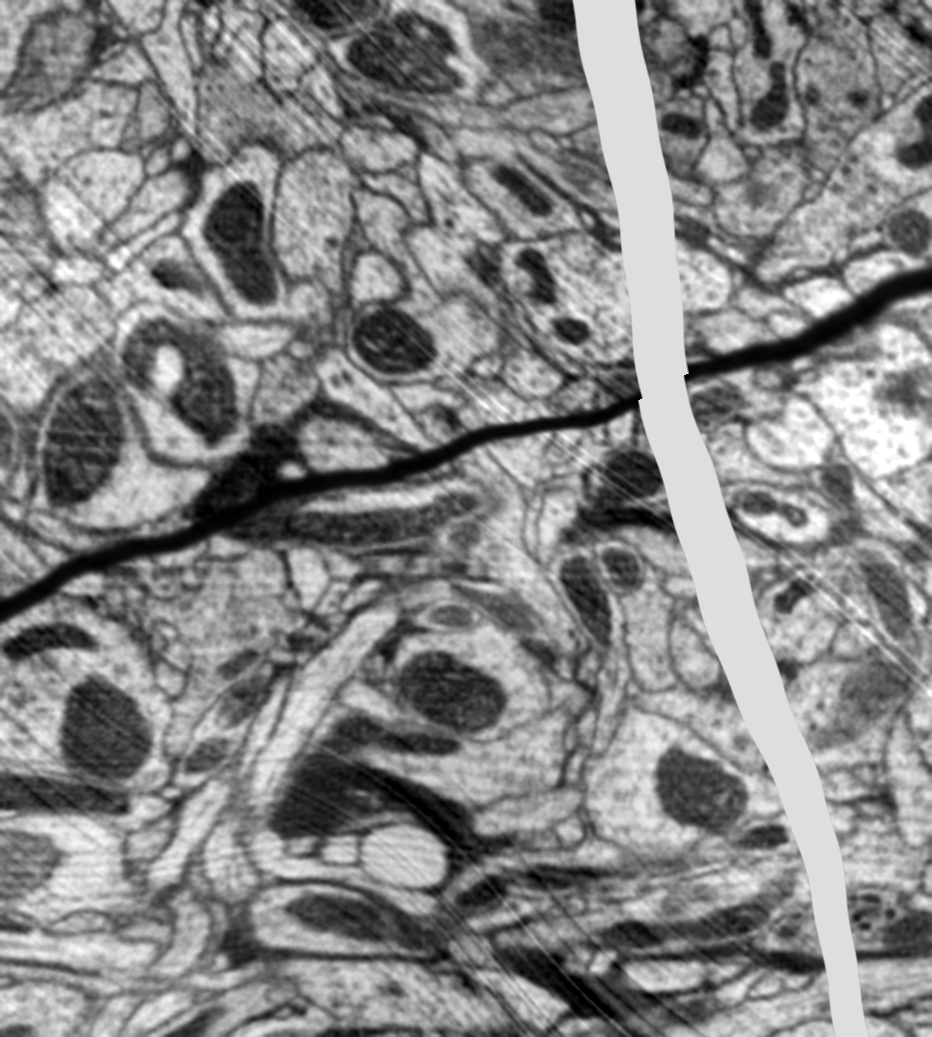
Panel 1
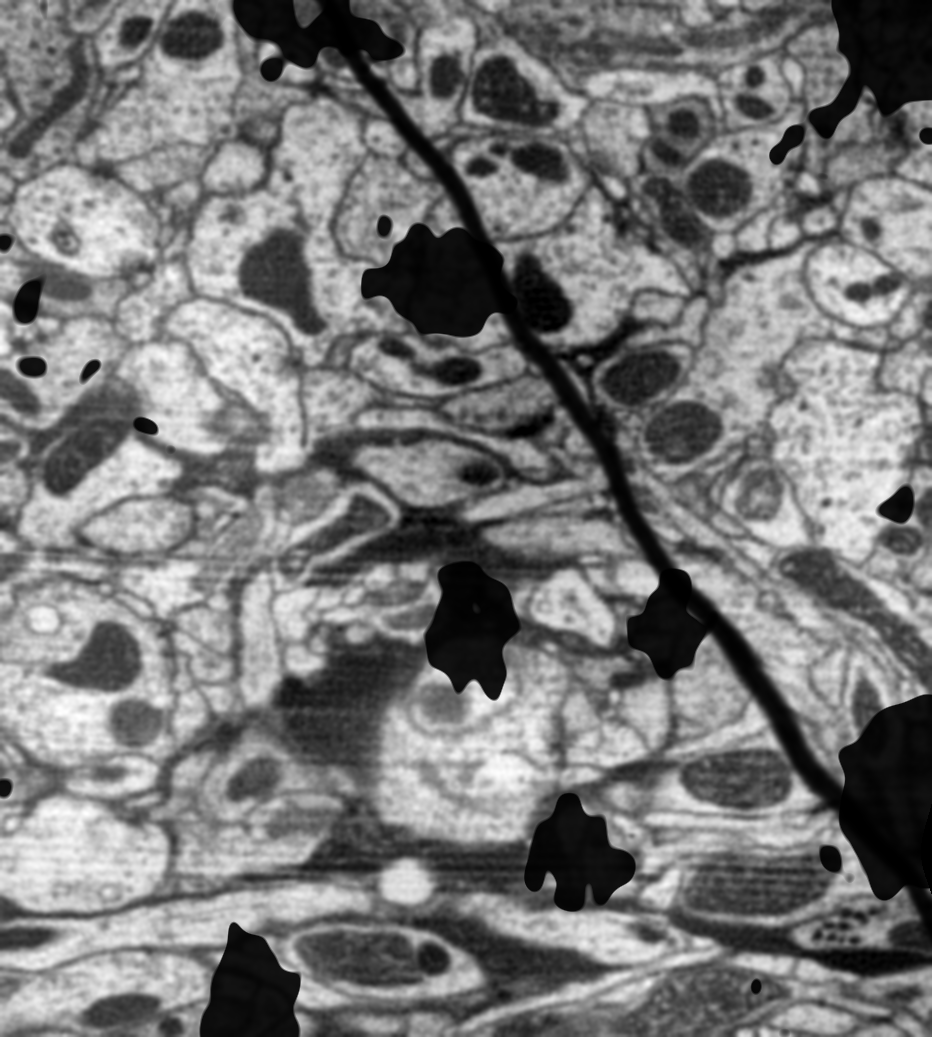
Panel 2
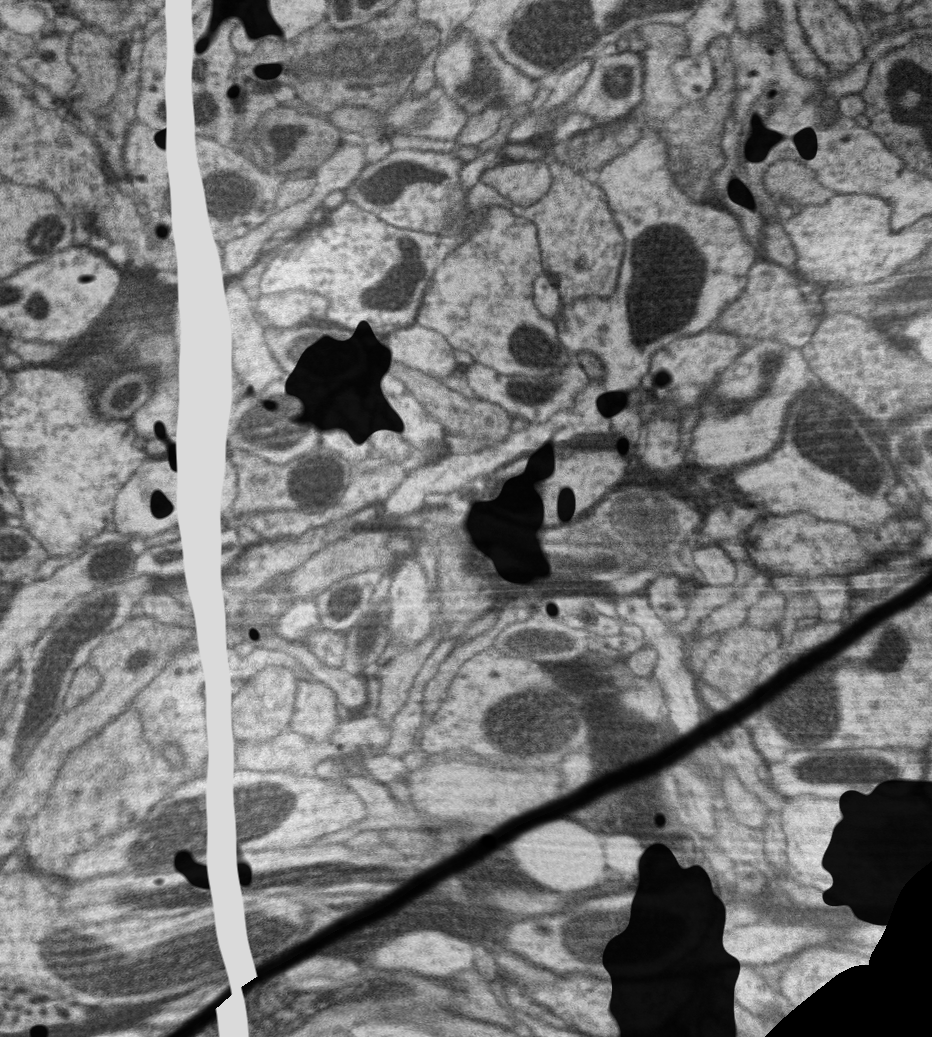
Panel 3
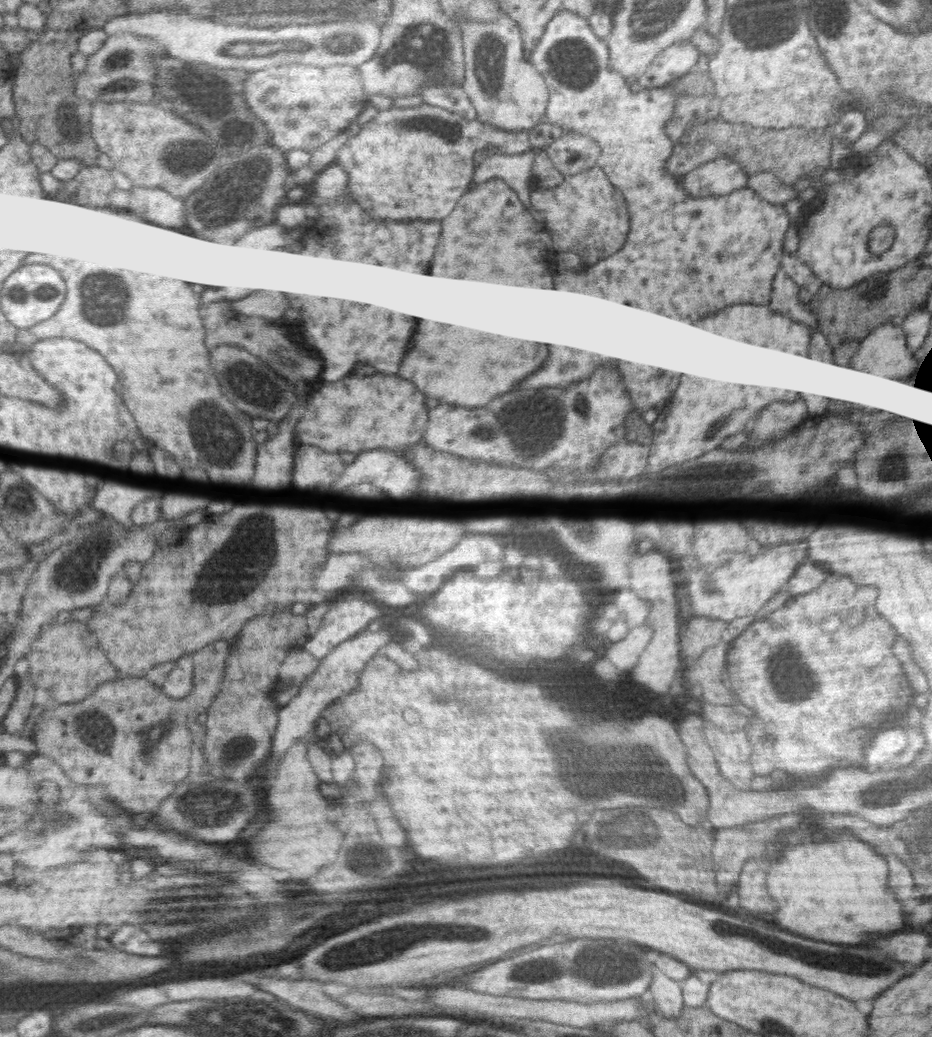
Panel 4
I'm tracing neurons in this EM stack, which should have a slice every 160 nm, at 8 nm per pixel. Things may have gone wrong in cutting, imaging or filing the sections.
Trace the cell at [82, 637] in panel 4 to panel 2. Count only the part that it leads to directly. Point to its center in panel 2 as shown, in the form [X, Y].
[827, 676]

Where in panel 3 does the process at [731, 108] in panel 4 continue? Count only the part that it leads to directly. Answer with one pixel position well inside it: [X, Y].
[852, 161]

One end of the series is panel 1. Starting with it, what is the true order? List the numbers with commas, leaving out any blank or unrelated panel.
1, 3, 2, 4

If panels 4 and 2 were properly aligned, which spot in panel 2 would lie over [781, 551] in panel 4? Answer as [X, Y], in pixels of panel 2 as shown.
[130, 562]

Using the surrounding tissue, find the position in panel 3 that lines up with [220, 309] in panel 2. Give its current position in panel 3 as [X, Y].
[718, 332]

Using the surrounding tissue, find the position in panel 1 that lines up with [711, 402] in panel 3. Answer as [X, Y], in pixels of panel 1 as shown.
[206, 398]

